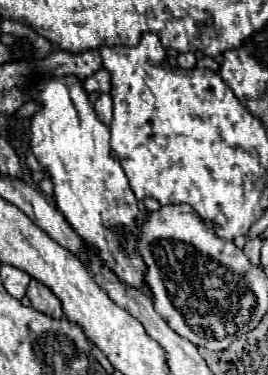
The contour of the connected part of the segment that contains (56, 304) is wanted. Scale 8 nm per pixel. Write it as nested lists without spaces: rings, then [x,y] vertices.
[[[32,279],[28,289],[26,289],[26,295],[32,301],[32,307],[36,311],[40,311],[40,313],[44,313],[48,317],[54,317],[54,319],[60,319],[64,315],[60,299],[46,285],[42,285],[40,281]]]

